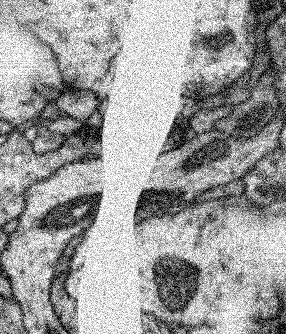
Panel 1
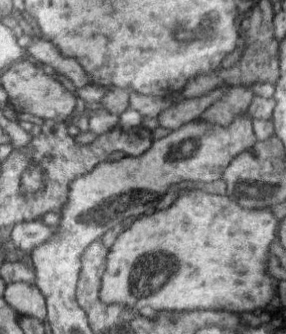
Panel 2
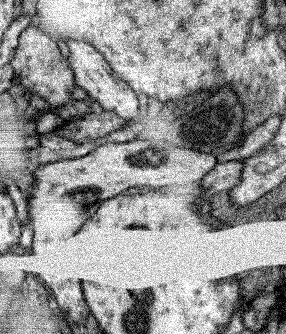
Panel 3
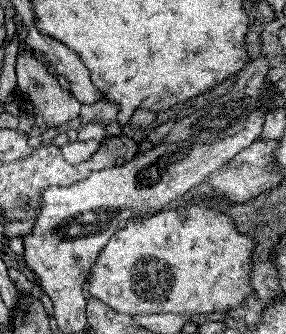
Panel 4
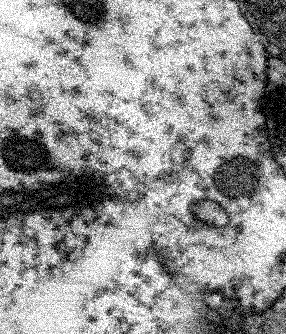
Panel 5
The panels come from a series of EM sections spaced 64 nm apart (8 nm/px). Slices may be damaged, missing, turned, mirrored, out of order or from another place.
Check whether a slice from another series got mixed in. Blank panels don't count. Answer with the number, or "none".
5

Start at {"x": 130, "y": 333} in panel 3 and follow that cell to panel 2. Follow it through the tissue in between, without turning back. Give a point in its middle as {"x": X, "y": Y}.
{"x": 202, "y": 253}

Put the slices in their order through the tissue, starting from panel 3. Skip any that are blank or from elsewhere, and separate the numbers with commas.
3, 4, 1, 2

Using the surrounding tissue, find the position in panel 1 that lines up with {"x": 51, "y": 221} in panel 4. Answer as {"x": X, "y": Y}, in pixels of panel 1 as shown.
{"x": 28, "y": 220}

